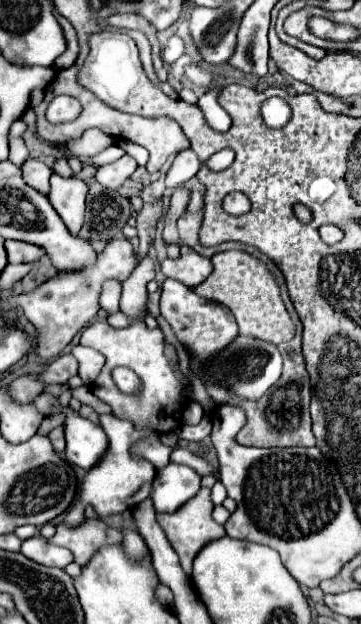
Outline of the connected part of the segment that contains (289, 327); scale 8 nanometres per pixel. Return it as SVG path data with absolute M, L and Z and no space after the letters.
M227 250L217 252L213 256L213 264L213 274L207 278L207 282L193 286L193 292L207 300L215 300L227 306L235 314L241 334L255 336L259 340L267 340L273 344L289 342L295 336L295 324L283 304L279 284L273 272L259 258L243 250Z

